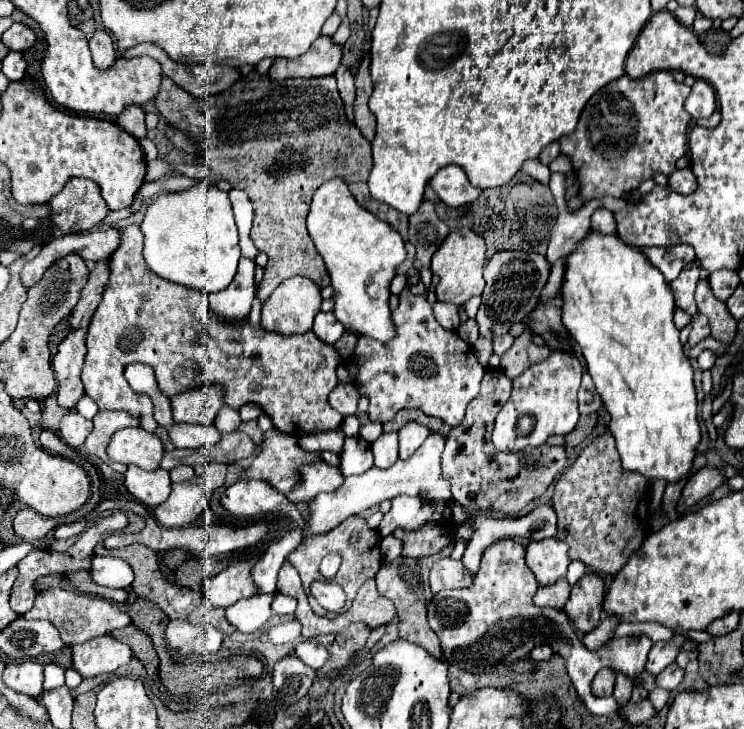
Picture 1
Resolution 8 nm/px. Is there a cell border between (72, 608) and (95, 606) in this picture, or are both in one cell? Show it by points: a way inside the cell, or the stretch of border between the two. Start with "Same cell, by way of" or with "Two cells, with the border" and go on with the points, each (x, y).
Same cell, by way of (85, 615)

